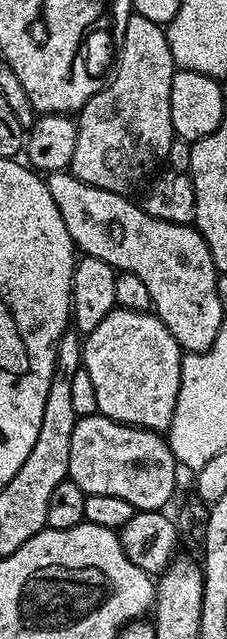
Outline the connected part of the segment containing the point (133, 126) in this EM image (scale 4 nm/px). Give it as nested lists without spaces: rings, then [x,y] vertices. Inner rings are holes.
[[[128,16],[128,20],[126,17],[121,24],[121,47],[117,52],[111,85],[100,87],[78,113],[77,150],[73,152],[69,169],[78,180],[89,186],[124,194],[130,193],[130,188],[138,180],[145,179],[147,175],[150,177],[156,171],[154,168],[168,159],[170,144],[177,138],[169,118],[169,86],[173,86],[173,74],[177,69],[164,25],[149,22],[149,18],[144,16]]]

